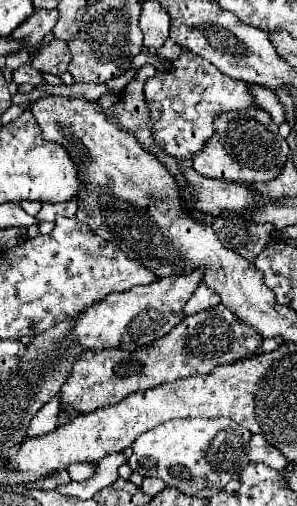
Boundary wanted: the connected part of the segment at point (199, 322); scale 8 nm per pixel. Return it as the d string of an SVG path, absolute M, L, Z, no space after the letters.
M218 304L184 318L164 338L136 352L124 348L110 348L100 352L86 350L80 354L80 358L76 358L76 366L72 366L72 374L58 394L60 408L72 408L78 414L88 414L98 408L112 406L114 402L122 402L138 390L148 390L166 382L208 374L218 364L230 364L248 354L256 354L260 344L260 334L242 324L224 304Z

